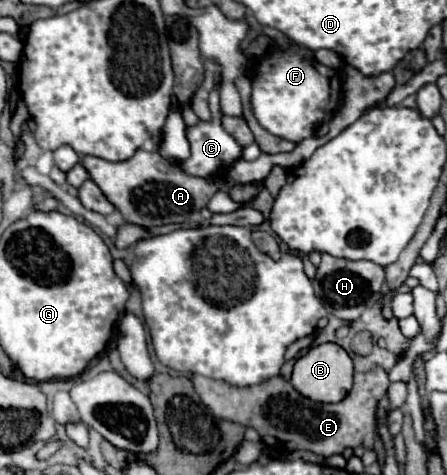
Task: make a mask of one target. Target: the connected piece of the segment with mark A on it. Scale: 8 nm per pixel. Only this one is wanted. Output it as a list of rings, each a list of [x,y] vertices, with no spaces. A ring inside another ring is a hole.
[[[137,150],[131,160],[107,162],[95,156],[83,156],[81,166],[85,166],[89,178],[101,188],[109,202],[121,212],[127,224],[155,228],[165,224],[183,224],[191,220],[217,192],[211,178],[185,174],[181,168],[169,164],[159,152]]]

